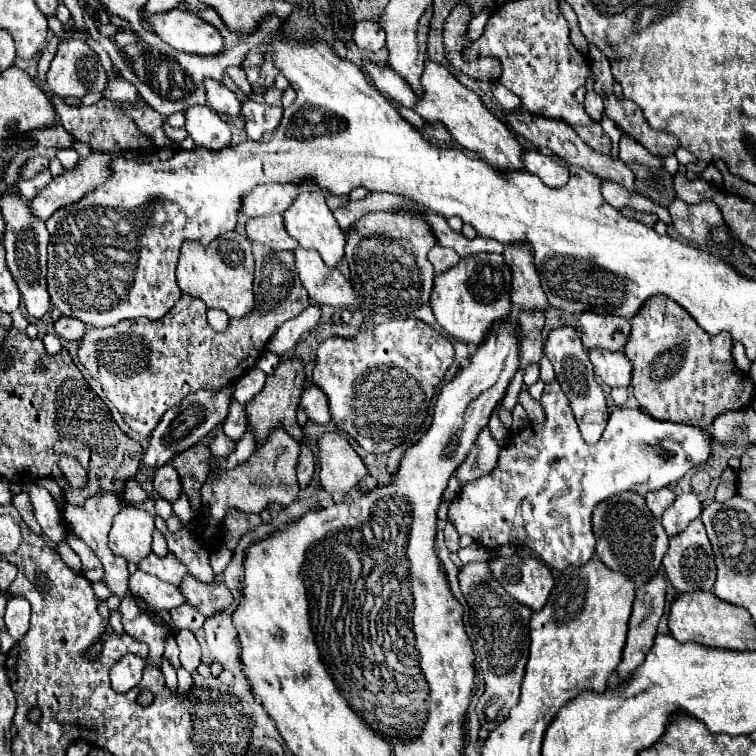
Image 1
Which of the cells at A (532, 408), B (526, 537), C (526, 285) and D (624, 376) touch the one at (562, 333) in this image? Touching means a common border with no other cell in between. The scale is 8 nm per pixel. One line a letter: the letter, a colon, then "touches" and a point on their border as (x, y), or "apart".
A: apart
B: touches (576, 420)
C: apart
D: touches (592, 367)

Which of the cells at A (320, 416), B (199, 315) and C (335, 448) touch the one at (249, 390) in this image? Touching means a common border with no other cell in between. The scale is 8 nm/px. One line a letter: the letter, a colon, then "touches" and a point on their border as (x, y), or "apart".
A: apart
B: touches (242, 374)
C: apart

